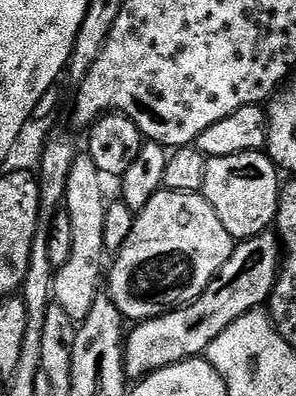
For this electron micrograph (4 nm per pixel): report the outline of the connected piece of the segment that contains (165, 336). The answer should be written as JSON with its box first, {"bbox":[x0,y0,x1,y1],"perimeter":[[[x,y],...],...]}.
{"bbox":[124,232,280,380],"perimeter":[[[267,232],[251,238],[243,238],[237,243],[224,268],[208,284],[208,288],[187,306],[169,310],[159,318],[147,318],[137,323],[134,331],[124,338],[126,377],[141,380],[157,370],[168,368],[177,362],[187,362],[189,358],[205,355],[208,344],[228,328],[240,316],[250,310],[265,307],[270,300],[274,282],[280,269],[280,239],[277,233]]]}

